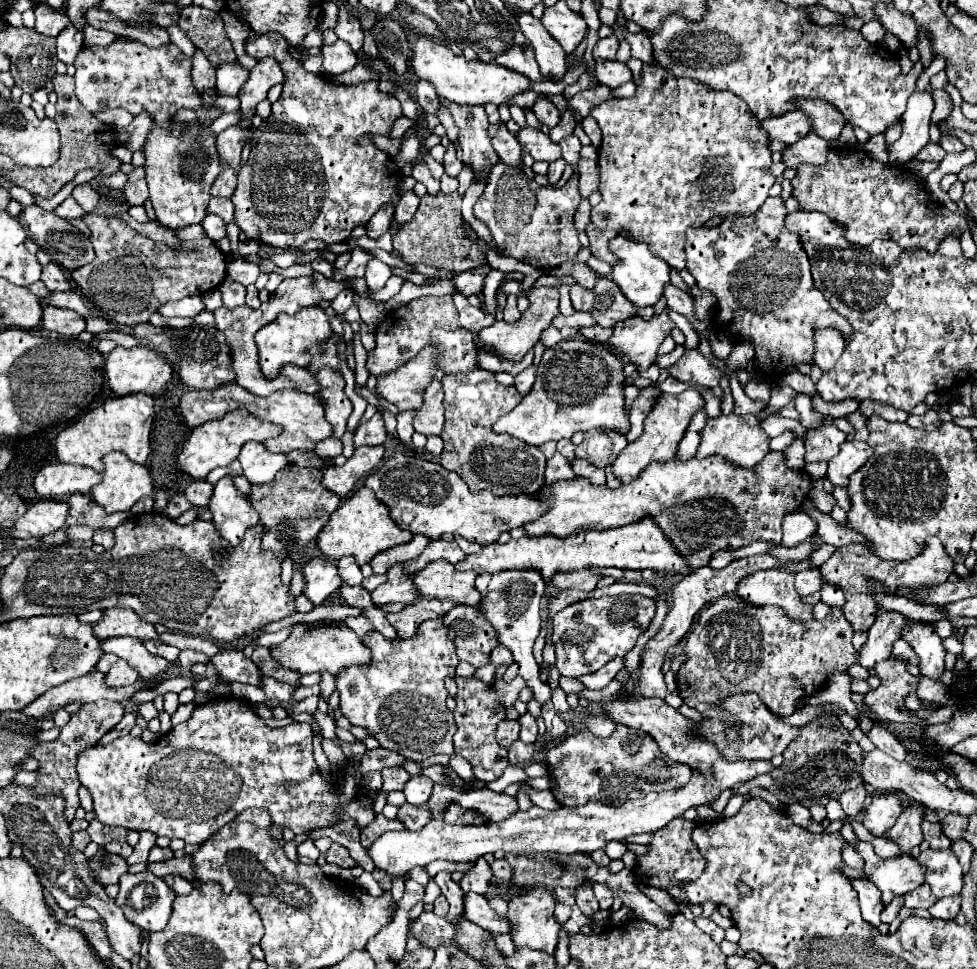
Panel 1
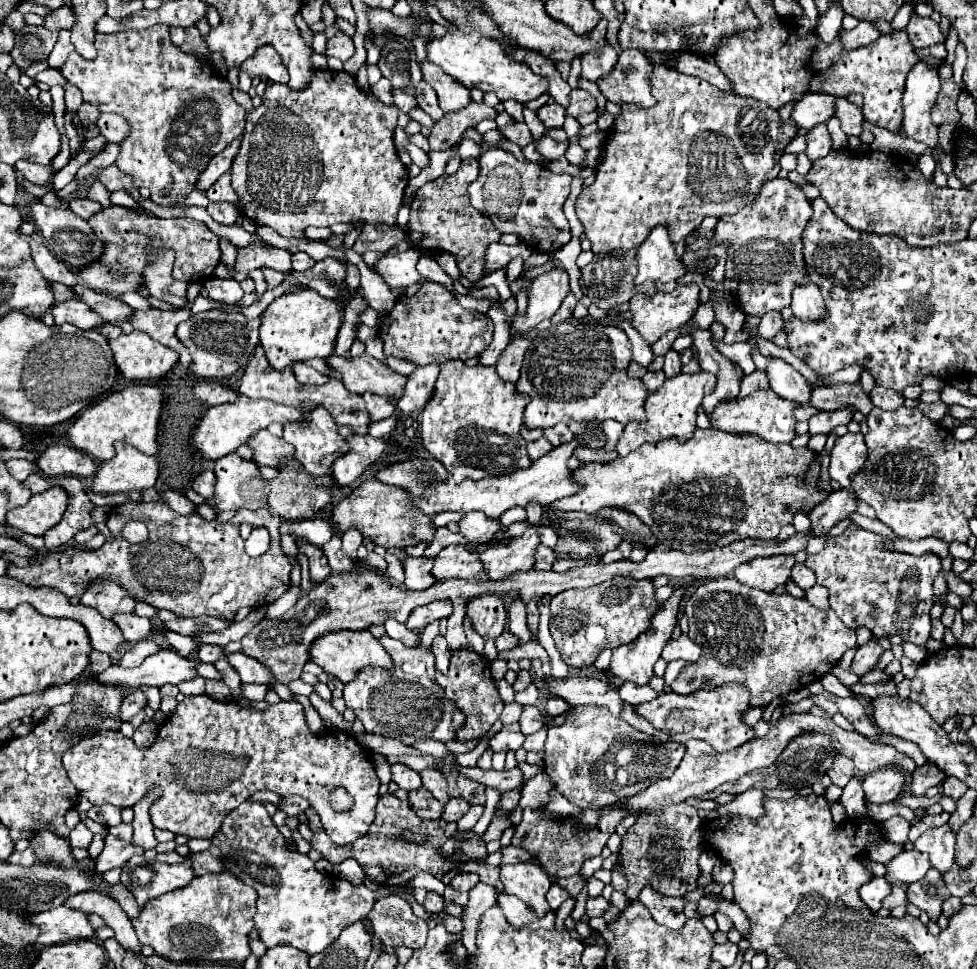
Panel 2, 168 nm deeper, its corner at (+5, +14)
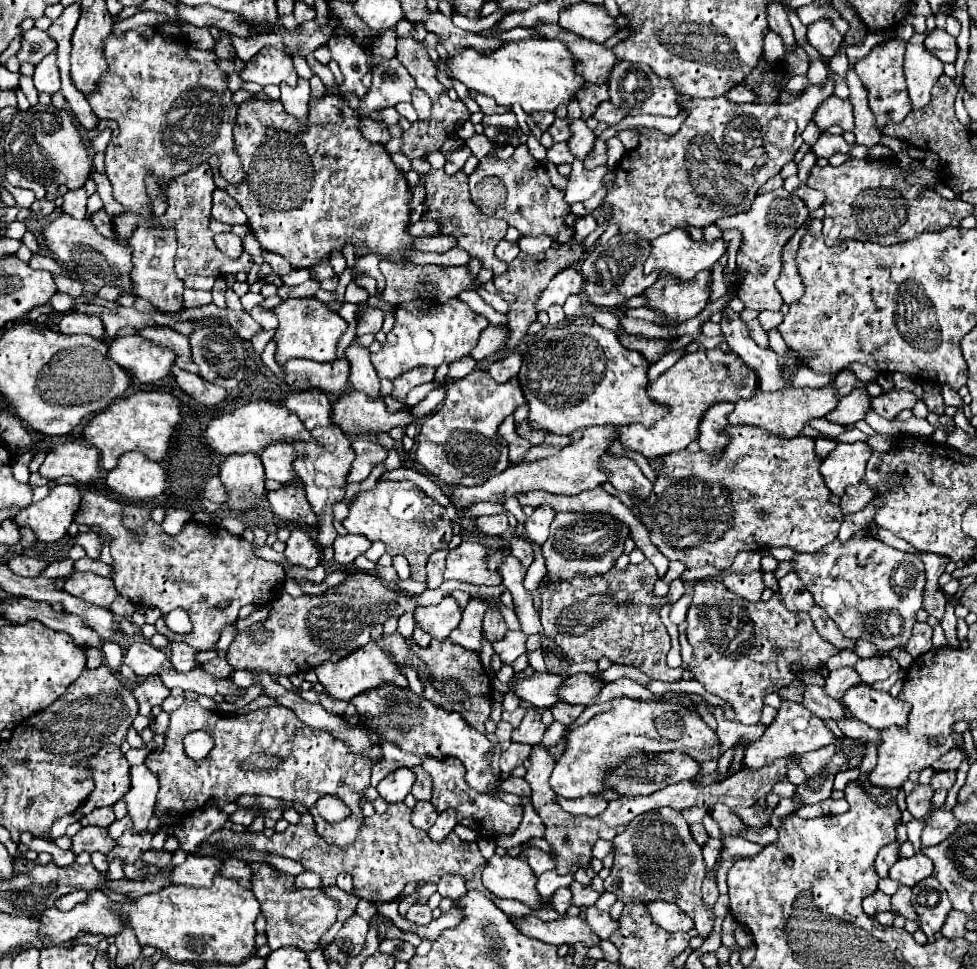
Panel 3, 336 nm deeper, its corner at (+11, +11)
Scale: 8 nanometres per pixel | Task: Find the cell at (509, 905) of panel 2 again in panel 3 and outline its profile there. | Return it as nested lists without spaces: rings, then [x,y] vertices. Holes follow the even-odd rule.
[[[523,917],[523,919],[515,919],[517,929],[521,929],[527,937],[535,937],[539,941],[551,943],[555,947],[559,945],[575,945],[575,943],[583,943],[585,947],[595,947],[599,945],[599,937],[589,929],[589,925],[585,921],[581,921],[579,917],[561,917],[559,921],[551,921],[551,923],[543,923],[537,917]]]

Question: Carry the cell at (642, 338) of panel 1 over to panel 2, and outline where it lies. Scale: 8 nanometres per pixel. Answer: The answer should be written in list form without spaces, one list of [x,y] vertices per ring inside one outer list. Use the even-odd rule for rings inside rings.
[[[687,284],[687,286],[675,286],[671,294],[657,292],[653,298],[647,298],[645,294],[635,294],[629,302],[629,312],[631,312],[631,324],[633,328],[645,338],[647,344],[653,344],[659,340],[665,332],[675,330],[683,326],[697,310],[699,306],[699,286],[697,284]]]

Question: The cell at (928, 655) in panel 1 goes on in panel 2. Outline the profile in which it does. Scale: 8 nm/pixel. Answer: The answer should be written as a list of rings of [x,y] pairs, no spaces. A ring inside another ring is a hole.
[[[851,524],[841,536],[835,536],[827,542],[827,546],[809,556],[805,564],[815,572],[817,584],[823,584],[829,590],[829,606],[835,610],[835,614],[843,620],[849,628],[869,628],[879,638],[889,636],[901,636],[907,642],[913,642],[921,648],[927,646],[931,640],[931,606],[933,606],[933,580],[941,570],[941,558],[937,554],[897,554],[891,550],[885,550],[881,546],[873,546],[873,534],[867,530]]]

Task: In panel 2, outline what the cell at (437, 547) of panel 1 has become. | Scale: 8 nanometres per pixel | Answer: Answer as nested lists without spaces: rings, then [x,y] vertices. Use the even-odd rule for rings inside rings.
[[[467,512],[458,522],[460,531],[467,540],[465,548],[487,544],[499,530],[501,524],[495,518],[487,518],[483,512]]]

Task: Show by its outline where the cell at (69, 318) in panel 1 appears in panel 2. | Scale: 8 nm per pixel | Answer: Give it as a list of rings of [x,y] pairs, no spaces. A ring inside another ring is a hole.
[[[65,300],[65,302],[57,302],[51,306],[49,310],[55,318],[55,324],[61,326],[65,322],[81,328],[81,330],[89,330],[89,328],[99,328],[101,326],[101,316],[97,312],[93,312],[87,304],[79,302],[79,300]]]

